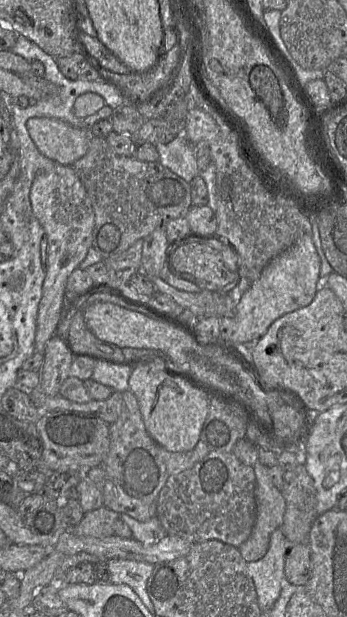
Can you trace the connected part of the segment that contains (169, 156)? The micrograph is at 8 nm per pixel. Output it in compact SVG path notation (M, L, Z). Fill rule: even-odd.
M176 137L169 143L155 146L160 156L159 162L186 182L190 183L200 175L193 145L185 137Z

